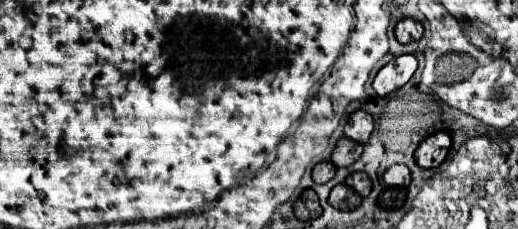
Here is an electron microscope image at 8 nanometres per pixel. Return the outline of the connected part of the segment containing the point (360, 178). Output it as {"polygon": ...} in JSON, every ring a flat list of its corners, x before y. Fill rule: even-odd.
{"polygon":[[364,172,350,174,350,176,346,178,346,184,352,186,352,190,356,190,360,196,368,196,370,190,372,190,372,182,370,182,368,174,364,174]]}

